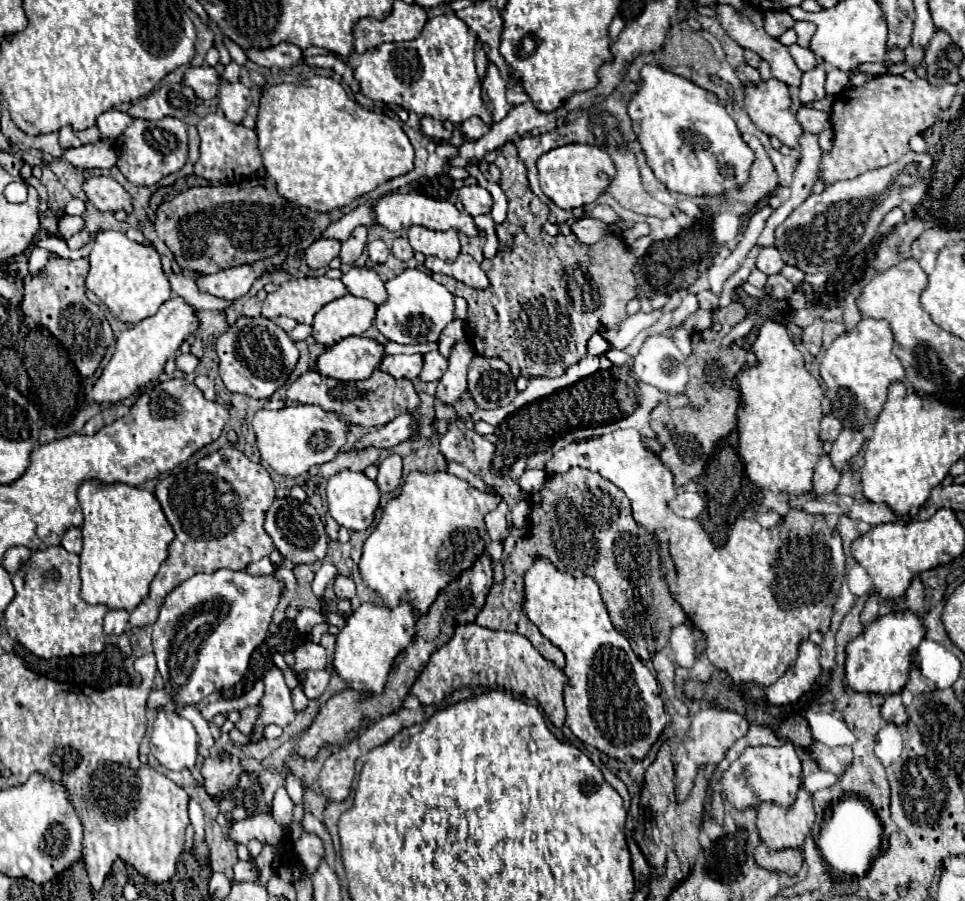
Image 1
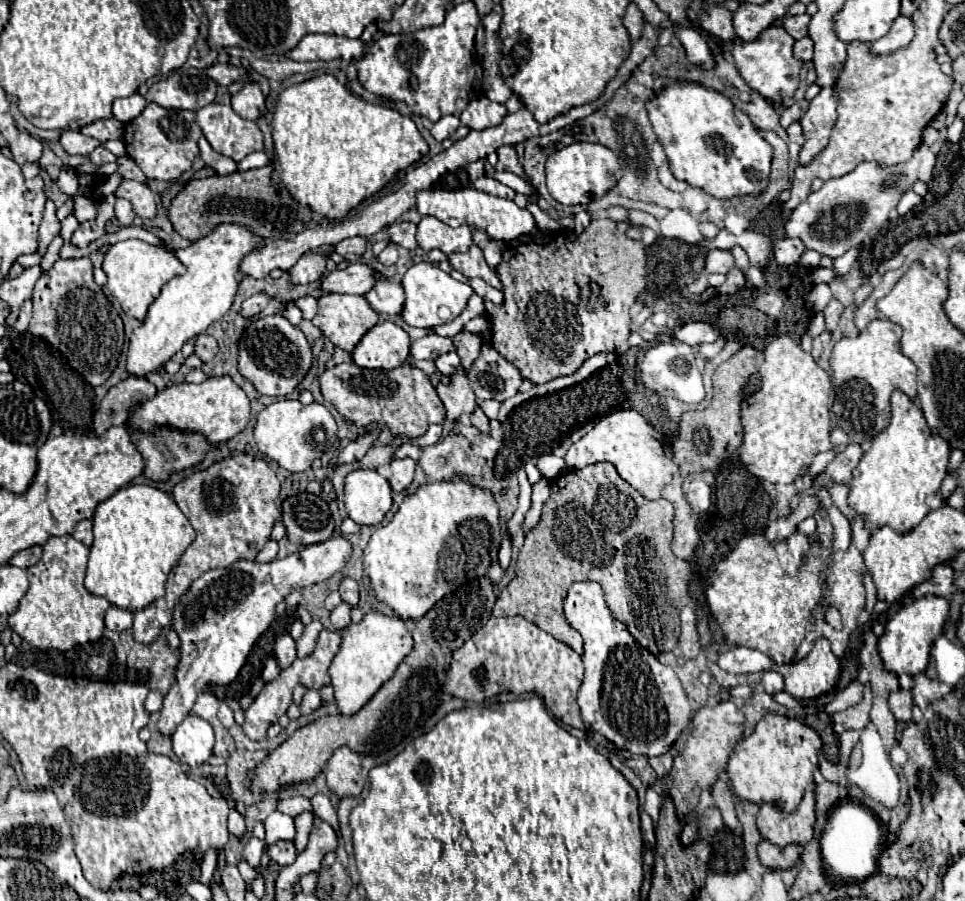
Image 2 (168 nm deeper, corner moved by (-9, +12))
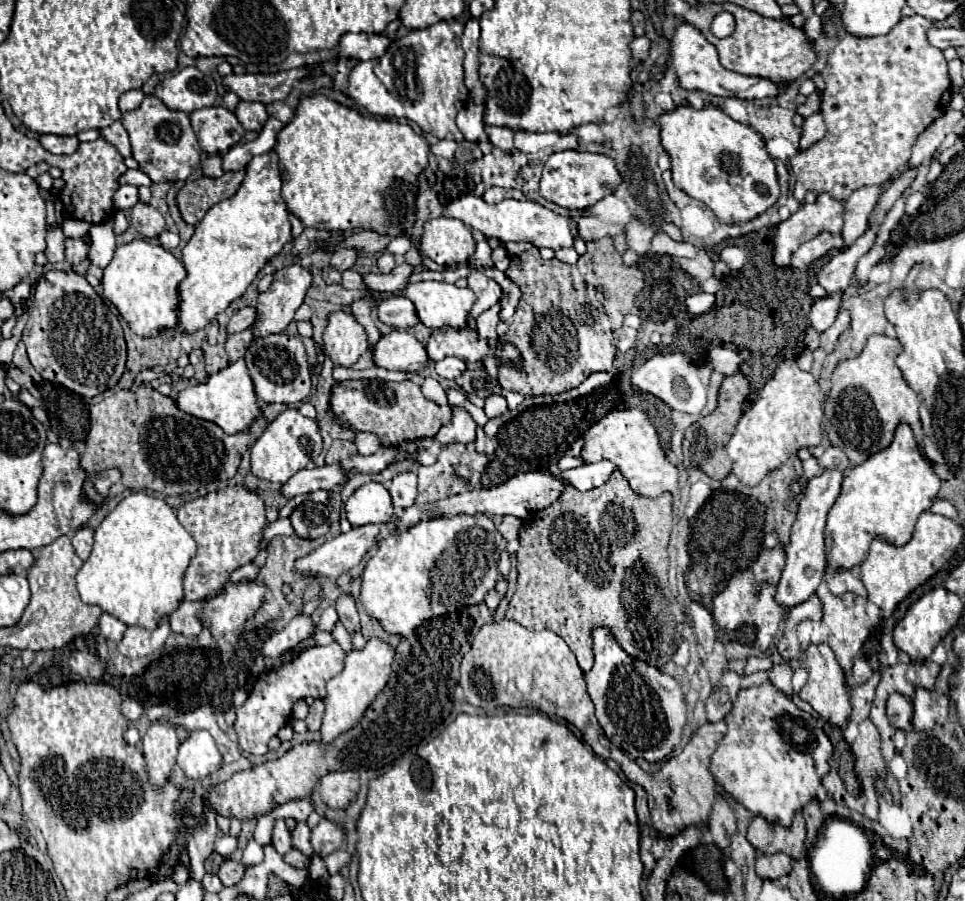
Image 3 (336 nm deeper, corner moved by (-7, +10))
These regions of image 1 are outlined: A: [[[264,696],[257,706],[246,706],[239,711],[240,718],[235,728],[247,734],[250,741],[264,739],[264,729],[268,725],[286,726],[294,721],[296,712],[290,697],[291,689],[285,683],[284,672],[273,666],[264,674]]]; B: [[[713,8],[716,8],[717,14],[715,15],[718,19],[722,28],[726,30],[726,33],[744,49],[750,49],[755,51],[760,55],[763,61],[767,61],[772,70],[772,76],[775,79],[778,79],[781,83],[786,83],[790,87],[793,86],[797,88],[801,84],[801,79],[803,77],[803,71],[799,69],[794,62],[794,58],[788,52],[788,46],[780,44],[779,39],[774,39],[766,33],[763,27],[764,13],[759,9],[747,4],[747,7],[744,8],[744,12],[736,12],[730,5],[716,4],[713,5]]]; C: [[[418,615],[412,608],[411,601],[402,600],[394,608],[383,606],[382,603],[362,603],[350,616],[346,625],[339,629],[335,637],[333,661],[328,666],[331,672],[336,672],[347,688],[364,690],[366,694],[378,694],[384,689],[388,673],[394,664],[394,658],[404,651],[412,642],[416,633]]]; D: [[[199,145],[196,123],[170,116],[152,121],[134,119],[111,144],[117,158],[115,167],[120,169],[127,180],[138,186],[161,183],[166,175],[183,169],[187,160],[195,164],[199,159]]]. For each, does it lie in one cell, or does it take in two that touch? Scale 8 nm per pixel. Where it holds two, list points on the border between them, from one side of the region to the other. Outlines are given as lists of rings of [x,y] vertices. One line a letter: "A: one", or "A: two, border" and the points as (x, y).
A: two, border (259, 705), (257, 718), (247, 734)
B: one
C: one
D: two, border (188, 123), (186, 126), (188, 159)

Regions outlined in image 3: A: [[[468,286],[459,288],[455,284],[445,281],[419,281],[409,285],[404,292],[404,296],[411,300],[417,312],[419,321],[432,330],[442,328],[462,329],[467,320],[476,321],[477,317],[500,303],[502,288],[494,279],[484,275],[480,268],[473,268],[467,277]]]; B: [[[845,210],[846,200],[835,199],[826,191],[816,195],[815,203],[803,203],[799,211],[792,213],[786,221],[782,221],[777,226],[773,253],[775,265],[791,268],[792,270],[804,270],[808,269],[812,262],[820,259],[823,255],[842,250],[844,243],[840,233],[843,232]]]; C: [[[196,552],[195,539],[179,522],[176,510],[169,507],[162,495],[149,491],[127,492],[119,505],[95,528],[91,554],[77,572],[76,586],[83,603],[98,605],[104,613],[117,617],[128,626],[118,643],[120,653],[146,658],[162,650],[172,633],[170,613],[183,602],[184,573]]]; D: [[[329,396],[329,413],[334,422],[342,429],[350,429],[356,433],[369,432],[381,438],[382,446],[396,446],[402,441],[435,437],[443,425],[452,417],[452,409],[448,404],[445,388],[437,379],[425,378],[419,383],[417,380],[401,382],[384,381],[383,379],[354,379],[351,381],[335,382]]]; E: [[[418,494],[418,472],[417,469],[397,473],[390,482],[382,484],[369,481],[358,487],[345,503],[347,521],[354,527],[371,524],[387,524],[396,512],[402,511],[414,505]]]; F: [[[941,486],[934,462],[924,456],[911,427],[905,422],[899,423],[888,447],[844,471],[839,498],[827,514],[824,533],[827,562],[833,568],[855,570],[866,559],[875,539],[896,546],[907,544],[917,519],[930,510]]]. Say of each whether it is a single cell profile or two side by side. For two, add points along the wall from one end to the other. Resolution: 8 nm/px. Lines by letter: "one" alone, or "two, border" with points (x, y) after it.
A: two, border (468, 285), (475, 295), (475, 300), (467, 313), (467, 319)
B: two, border (840, 234), (823, 231), (803, 242), (791, 254), (788, 267)
C: two, border (169, 615), (163, 615), (152, 629), (137, 624), (128, 626)
D: two, border (420, 383), (420, 391), (428, 399), (440, 405), (448, 404)
E: two, border (385, 484), (391, 498), (395, 512)
F: one

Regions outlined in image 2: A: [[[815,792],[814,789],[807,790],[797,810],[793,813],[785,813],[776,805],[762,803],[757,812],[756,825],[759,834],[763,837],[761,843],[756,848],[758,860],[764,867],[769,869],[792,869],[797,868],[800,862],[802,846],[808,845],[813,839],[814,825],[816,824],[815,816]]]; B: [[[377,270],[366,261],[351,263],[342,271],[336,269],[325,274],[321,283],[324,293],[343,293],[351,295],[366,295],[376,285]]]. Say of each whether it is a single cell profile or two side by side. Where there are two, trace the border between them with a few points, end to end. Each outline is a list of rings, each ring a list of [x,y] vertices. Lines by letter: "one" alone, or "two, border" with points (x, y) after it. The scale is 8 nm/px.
A: two, border (763, 840), (768, 840), (778, 846), (785, 846), (789, 843), (801, 846)
B: one

